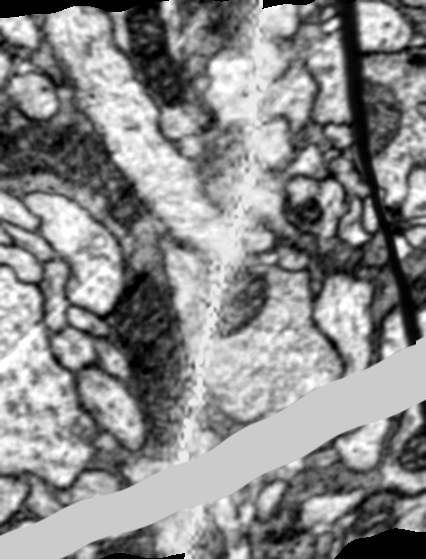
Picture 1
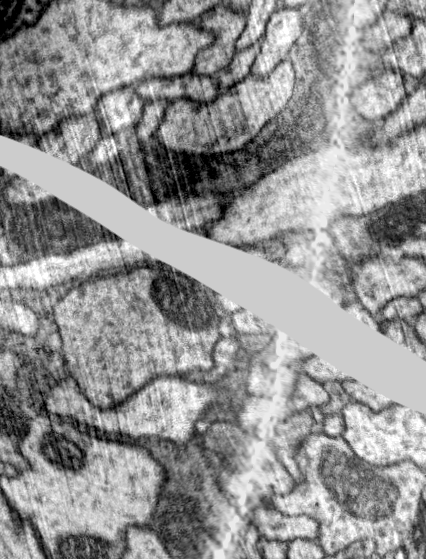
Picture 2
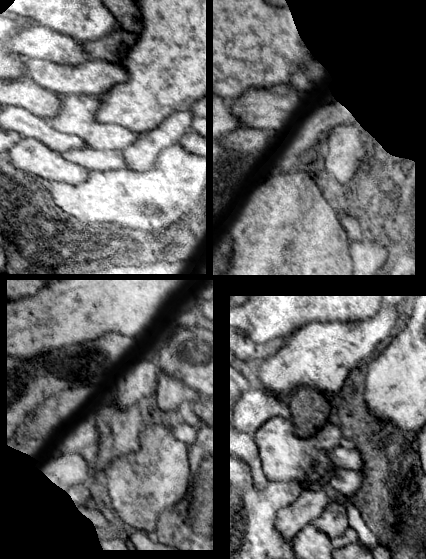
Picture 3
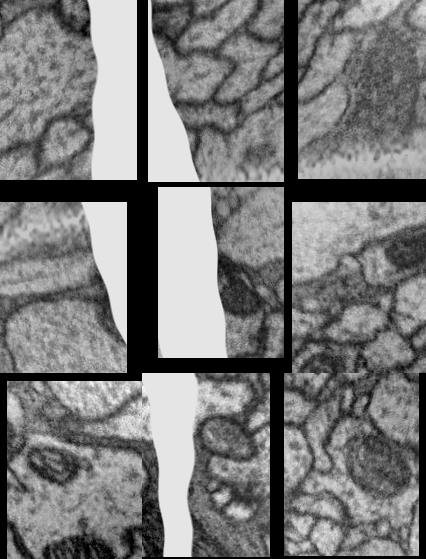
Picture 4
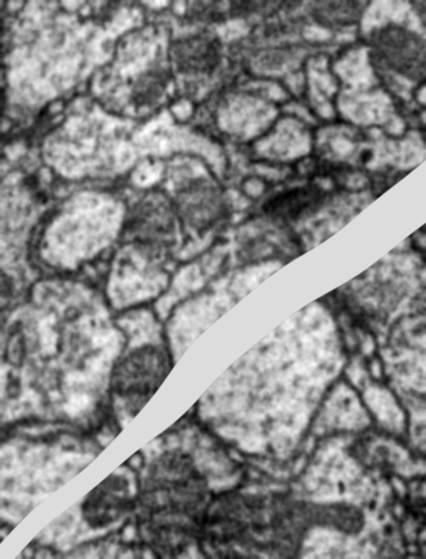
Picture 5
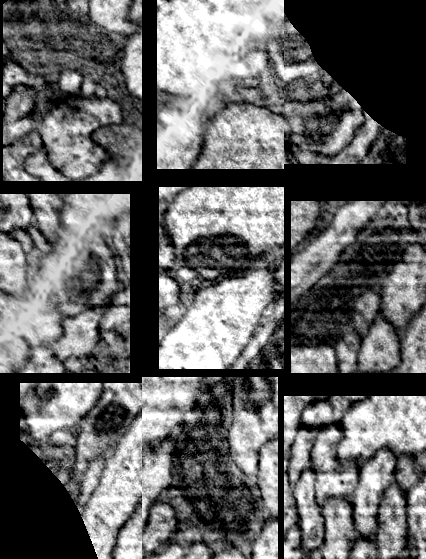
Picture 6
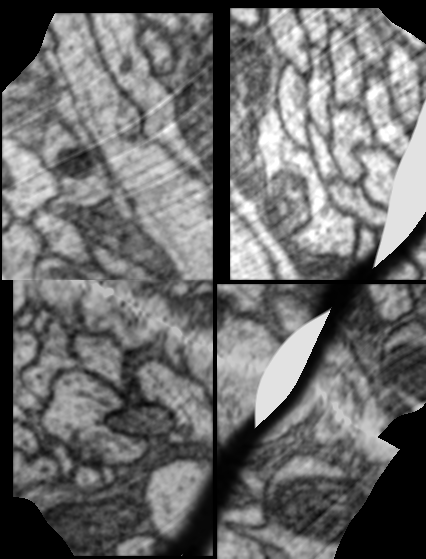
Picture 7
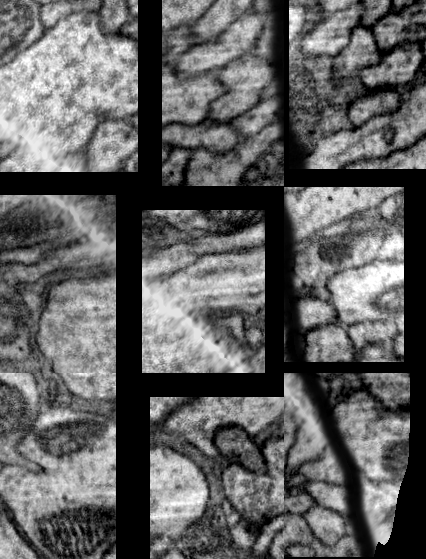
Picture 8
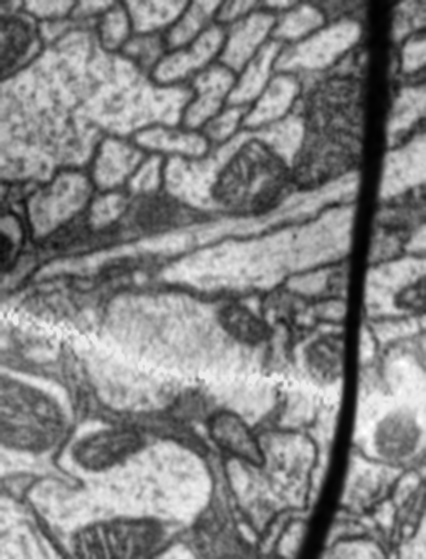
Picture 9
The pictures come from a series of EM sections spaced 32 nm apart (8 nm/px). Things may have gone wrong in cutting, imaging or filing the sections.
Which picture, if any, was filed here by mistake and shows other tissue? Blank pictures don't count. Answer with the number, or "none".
5

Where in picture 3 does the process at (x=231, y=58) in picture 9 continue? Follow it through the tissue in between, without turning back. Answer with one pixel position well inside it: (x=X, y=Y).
(x=24, y=93)

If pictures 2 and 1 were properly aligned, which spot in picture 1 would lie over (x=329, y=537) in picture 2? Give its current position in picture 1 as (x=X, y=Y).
(x=424, y=147)

